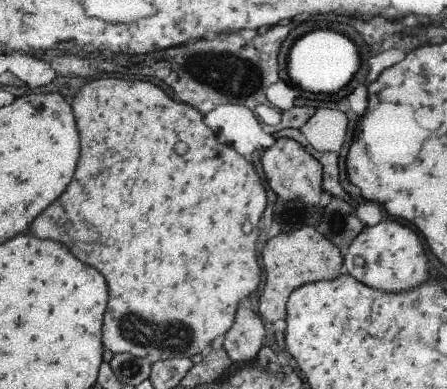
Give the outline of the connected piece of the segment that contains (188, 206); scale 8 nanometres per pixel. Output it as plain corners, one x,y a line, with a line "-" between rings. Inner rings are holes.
116,78
90,80
78,90
70,106
72,106
74,124
76,124
78,142
80,142
78,164
76,164
72,182
58,196
58,200
54,200
42,214
38,214
32,220
30,224
32,236
50,238
64,244
72,252
72,256
76,256
76,246
78,246
78,260
94,266
104,276
108,284
108,304
102,316
102,346
108,348
114,356
132,354
152,364
156,360
190,358
194,354
200,354
218,334
226,334
226,330
230,330
232,316
238,302
244,296
248,296
252,290
256,290
260,282
260,268
256,260
256,234
258,234
256,224
264,210
266,196
264,196
264,188
260,184
256,170
242,156
238,156
230,146
224,148
216,142
214,134
202,122
202,116
198,110
194,114
194,108
180,102
178,104
172,102
158,86
146,80
134,80
134,82
116,80
-
242,226
250,226
250,230
244,232

